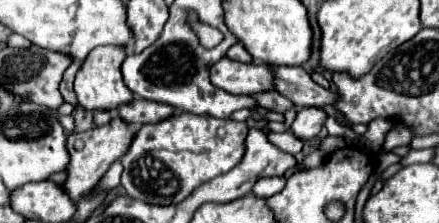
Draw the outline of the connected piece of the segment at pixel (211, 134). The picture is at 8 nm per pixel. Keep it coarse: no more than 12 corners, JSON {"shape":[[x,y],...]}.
{"shape":[[176,112],[142,124],[120,184],[180,204],[242,160],[246,122]]}

